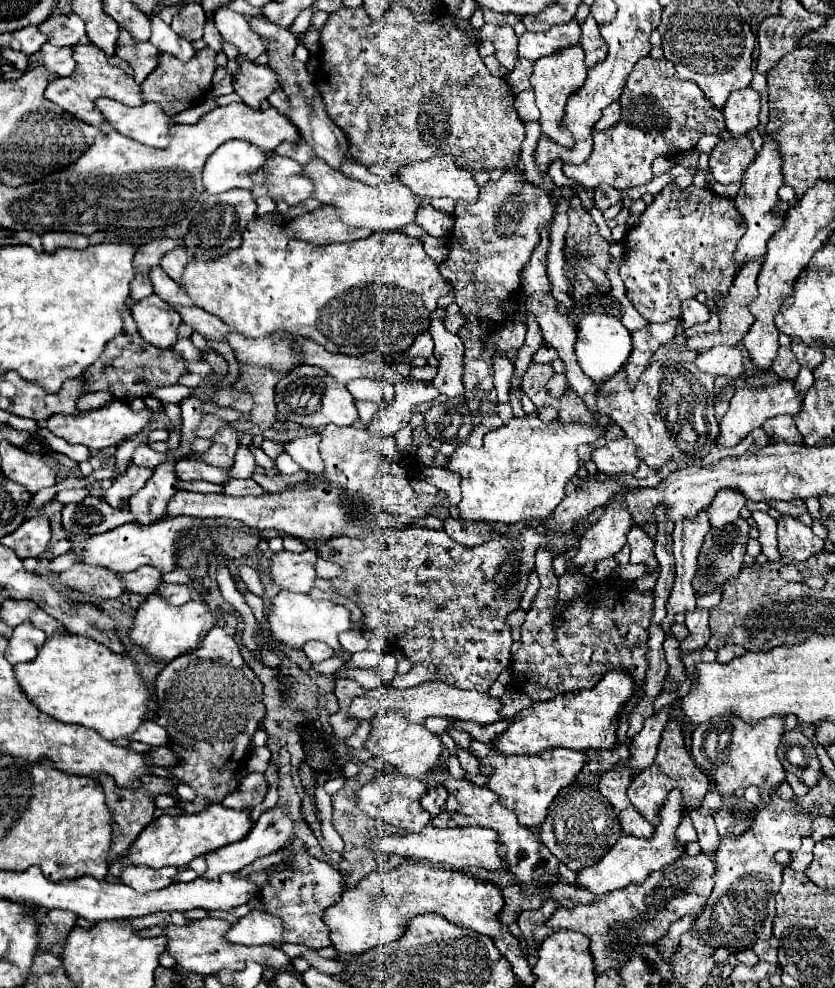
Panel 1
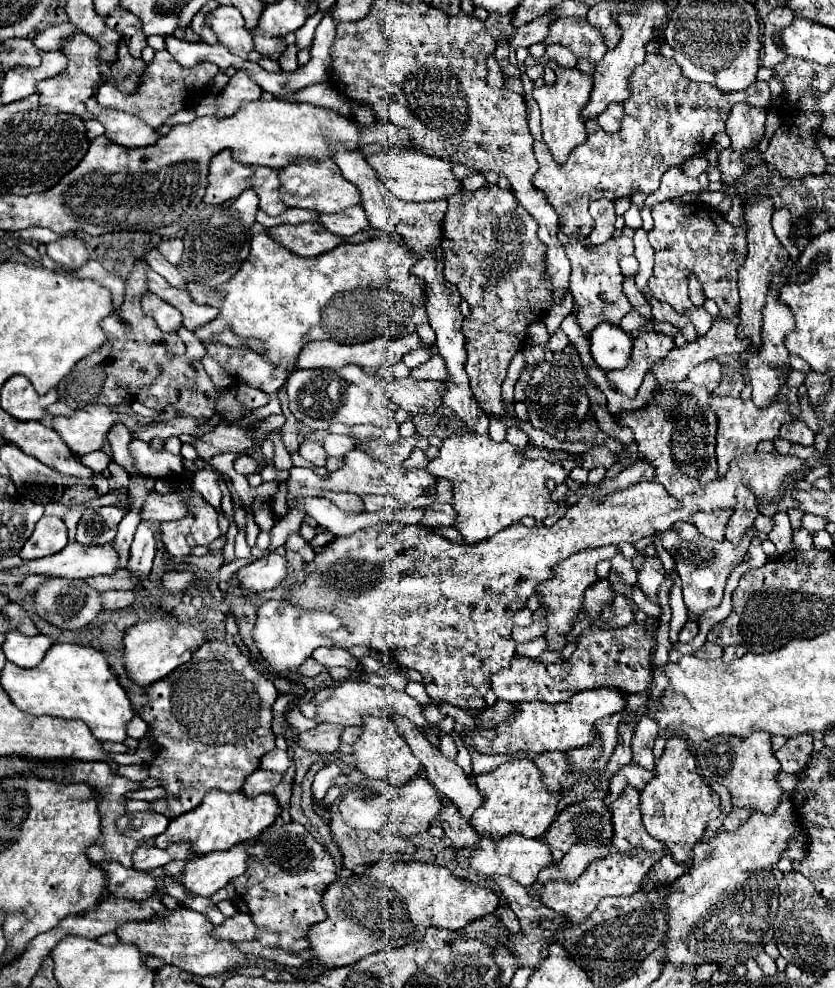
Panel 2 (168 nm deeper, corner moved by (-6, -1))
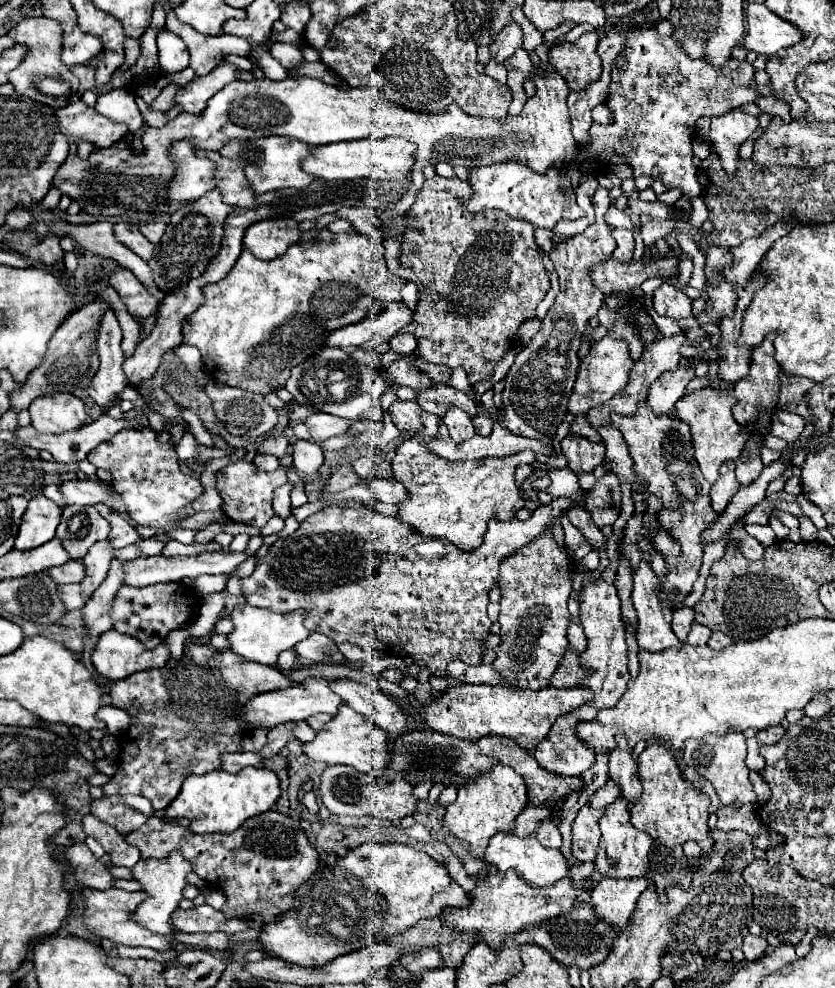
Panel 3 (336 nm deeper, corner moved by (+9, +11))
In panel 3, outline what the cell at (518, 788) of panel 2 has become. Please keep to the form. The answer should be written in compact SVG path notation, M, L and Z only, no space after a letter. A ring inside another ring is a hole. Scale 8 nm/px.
M495 765L489 773L481 775L479 779L467 781L459 791L455 803L447 805L443 815L443 827L449 829L449 833L465 843L469 843L471 855L481 859L485 853L485 847L489 845L489 839L499 831L513 829L515 817L525 809L527 805L527 789L525 781L505 765Z

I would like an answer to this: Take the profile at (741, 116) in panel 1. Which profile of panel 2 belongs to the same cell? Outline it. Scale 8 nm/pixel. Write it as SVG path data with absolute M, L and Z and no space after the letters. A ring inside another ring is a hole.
M734 105L726 121L726 133L732 139L732 149L746 153L764 135L766 109L756 109L750 105Z

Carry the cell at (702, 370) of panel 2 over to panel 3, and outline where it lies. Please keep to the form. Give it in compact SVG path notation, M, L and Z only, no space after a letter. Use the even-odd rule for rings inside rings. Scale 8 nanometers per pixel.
M679 367L675 371L663 373L657 381L649 385L647 403L651 405L655 415L667 415L675 409L675 401L683 397L687 383L695 377L693 369Z

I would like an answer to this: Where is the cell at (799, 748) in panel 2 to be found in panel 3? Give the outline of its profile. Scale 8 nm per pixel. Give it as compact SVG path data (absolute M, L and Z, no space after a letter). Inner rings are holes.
M773 725L773 727L765 729L765 731L759 731L757 739L763 745L775 745L775 743L779 743L783 739L783 735L785 735L785 729L781 725Z

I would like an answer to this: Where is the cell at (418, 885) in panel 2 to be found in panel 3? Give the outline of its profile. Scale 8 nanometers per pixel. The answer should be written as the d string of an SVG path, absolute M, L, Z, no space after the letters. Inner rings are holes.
M363 843L355 849L349 849L347 855L339 857L333 865L325 865L325 867L319 867L313 877L309 881L305 881L297 891L293 891L293 899L295 899L295 905L293 909L289 909L287 913L283 913L281 917L277 917L277 921L271 921L269 925L265 925L259 933L259 945L263 947L263 951L271 957L277 957L277 959L283 959L283 961L289 961L289 963L297 963L297 965L303 965L303 967L323 967L327 965L329 961L333 961L335 957L339 955L345 955L345 953L351 953L351 951L357 951L361 947L369 947L369 945L375 945L395 933L403 933L407 927L411 927L413 923L417 923L419 919L429 919L429 917L435 917L439 915L445 907L467 907L469 905L469 895L449 877L447 869L443 863L437 863L435 859L431 859L427 853L423 851L417 851L417 849L411 849L409 845L397 845L397 843Z

